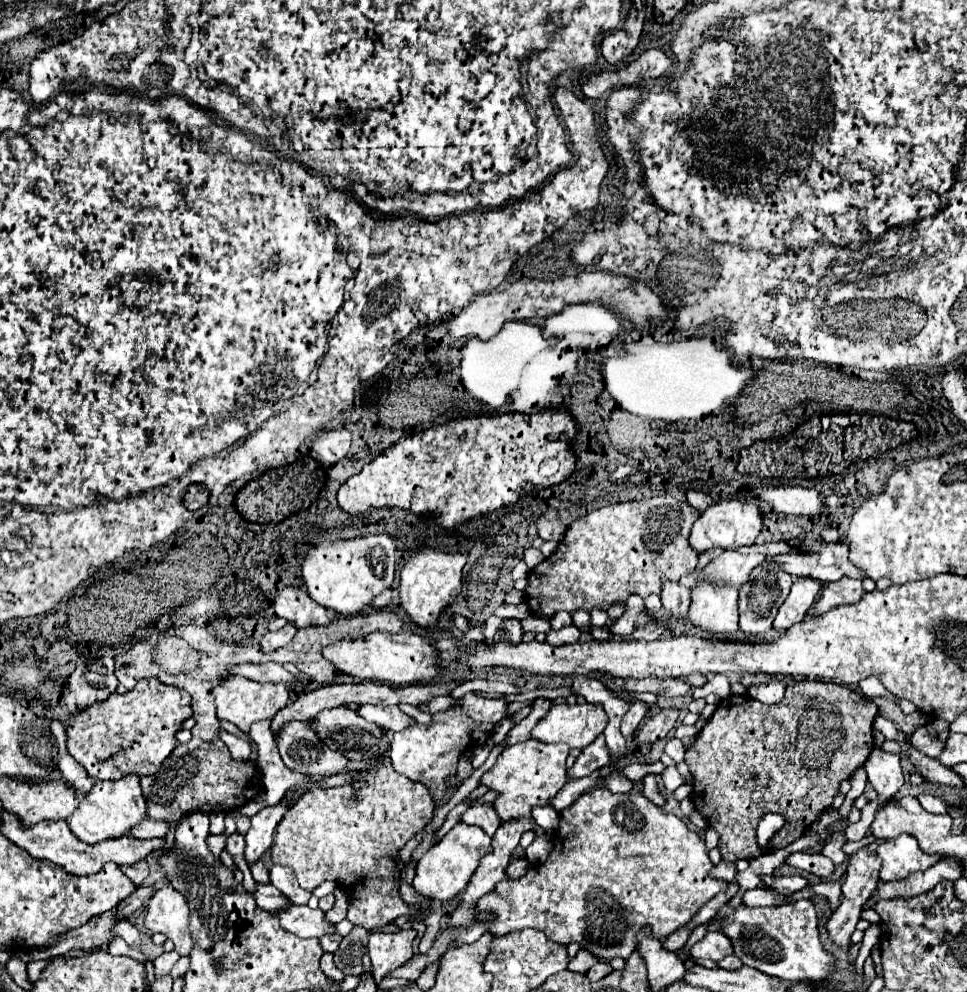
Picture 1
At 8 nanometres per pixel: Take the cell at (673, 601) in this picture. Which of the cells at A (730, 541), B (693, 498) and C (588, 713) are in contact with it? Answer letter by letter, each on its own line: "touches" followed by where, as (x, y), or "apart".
A: apart
B: apart
C: apart

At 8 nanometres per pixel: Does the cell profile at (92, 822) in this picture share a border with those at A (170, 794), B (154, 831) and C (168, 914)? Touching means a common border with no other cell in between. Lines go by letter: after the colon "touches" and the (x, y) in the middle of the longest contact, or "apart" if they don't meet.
A: touches (143, 796)
B: touches (136, 824)
C: apart

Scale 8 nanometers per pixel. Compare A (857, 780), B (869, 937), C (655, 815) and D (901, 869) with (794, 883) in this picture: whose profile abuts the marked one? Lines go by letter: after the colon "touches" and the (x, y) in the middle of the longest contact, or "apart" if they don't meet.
A: apart
B: apart
C: apart
D: apart

